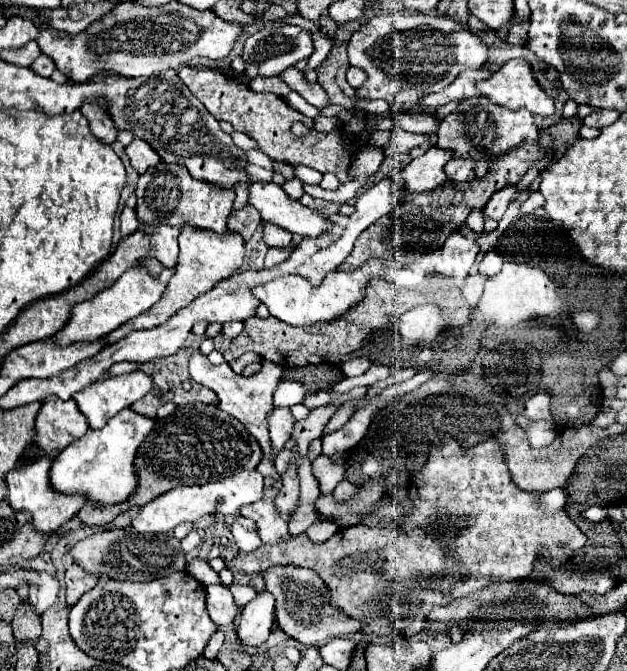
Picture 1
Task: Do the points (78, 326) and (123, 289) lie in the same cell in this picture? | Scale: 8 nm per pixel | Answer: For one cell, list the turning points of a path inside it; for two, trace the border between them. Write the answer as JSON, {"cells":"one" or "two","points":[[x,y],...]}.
{"cells":"one","points":[[80,319]]}

